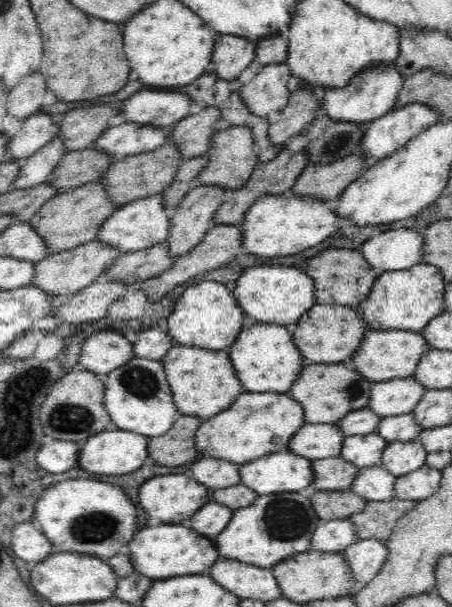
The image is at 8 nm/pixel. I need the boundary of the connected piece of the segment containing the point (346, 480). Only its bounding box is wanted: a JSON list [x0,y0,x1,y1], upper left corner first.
[312,455,359,491]

